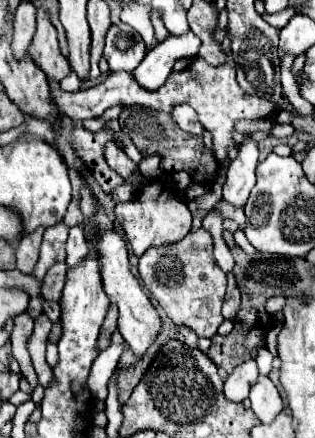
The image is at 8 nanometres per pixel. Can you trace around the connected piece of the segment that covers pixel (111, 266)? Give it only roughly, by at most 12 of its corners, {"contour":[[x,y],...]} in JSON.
{"contour":[[99,229],[103,289],[141,359],[161,333],[157,309],[129,271],[125,241]]}

